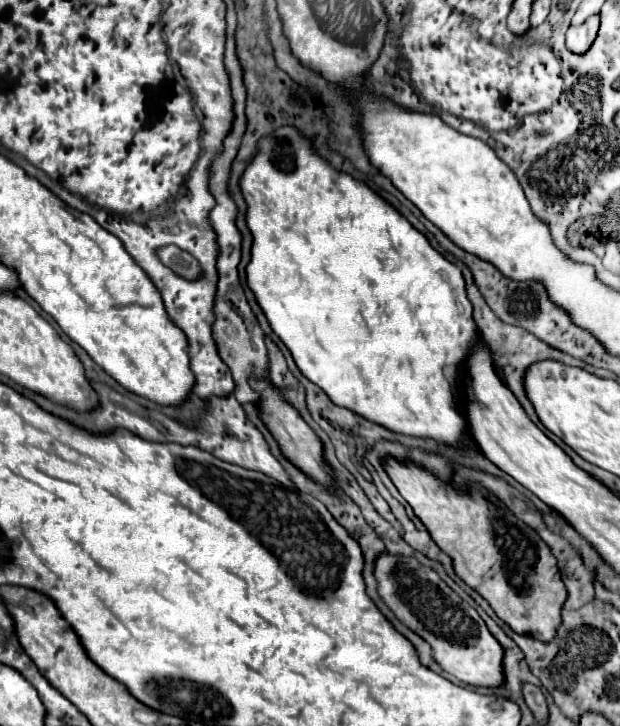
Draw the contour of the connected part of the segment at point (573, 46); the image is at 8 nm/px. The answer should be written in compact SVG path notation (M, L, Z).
M592 15L592 17L588 17L582 25L570 25L568 37L566 37L568 49L574 51L574 53L588 51L588 47L590 47L592 41L596 39L598 23L600 23L600 15Z

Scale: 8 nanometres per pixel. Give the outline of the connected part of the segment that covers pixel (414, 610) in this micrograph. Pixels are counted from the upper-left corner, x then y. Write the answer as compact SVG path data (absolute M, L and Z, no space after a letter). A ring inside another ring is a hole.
M382 553L376 557L374 577L378 581L380 599L408 629L430 643L432 657L446 673L474 687L494 687L504 683L504 651L500 643L492 637L476 609L460 599L434 569L420 565L416 557Z

